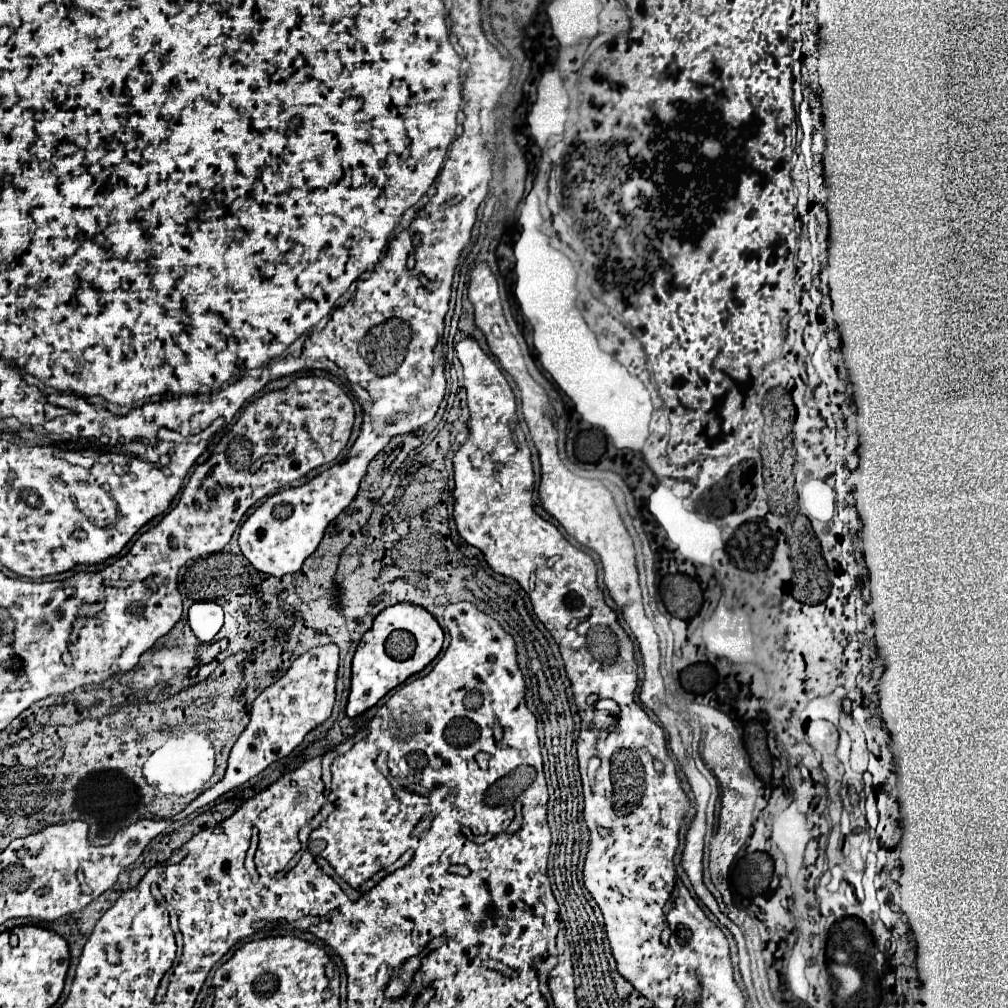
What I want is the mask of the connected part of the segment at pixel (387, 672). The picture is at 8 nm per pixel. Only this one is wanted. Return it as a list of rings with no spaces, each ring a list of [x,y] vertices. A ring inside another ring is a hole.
[[[409,602],[389,606],[375,620],[367,634],[361,638],[359,648],[353,656],[353,678],[351,694],[347,704],[347,716],[359,716],[367,708],[375,706],[391,688],[403,684],[409,676],[421,672],[441,650],[443,646],[443,628],[423,606]],[[395,660],[399,662],[395,662]]]

